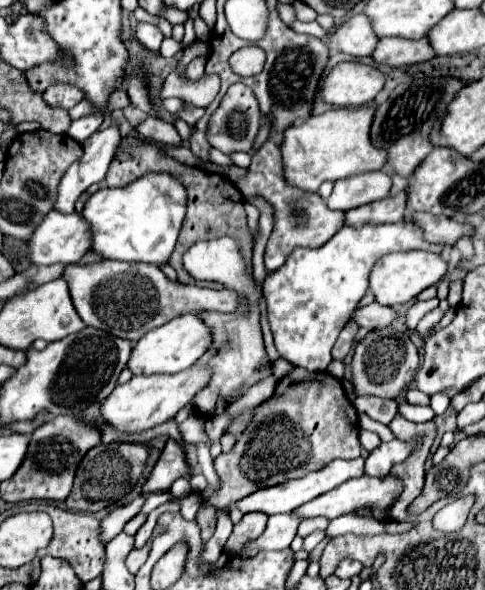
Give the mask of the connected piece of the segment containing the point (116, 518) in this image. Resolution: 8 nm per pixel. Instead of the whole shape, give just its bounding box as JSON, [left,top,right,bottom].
[99,496,145,544]

